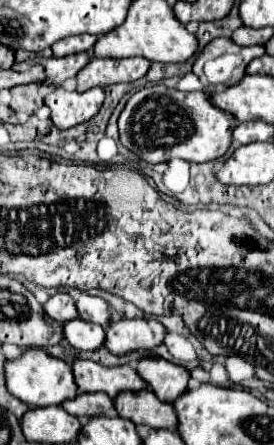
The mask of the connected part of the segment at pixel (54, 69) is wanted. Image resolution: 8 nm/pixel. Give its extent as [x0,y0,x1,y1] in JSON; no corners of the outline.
[42,54,88,88]

